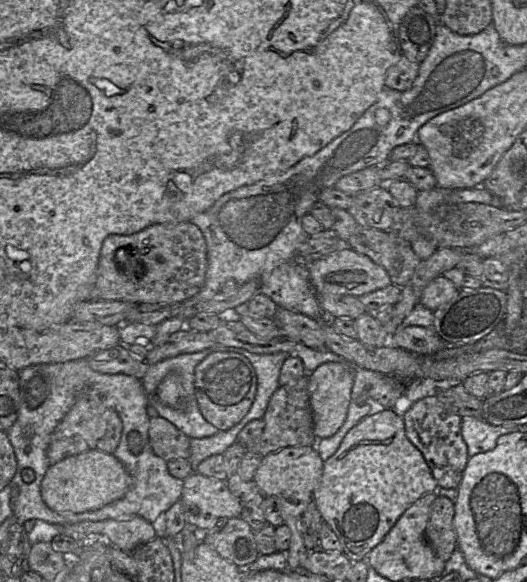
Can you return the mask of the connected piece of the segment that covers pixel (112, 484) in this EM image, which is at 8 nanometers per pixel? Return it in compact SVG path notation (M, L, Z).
M89 450L50 464L41 482L40 492L45 504L54 511L83 513L122 498L130 485L130 475L113 454Z

